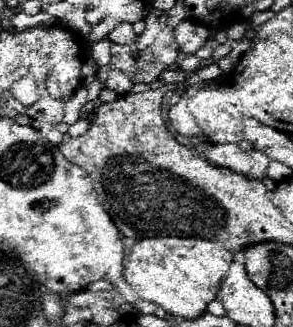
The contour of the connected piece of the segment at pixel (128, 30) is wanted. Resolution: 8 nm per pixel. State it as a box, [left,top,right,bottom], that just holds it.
[107,23,135,43]

